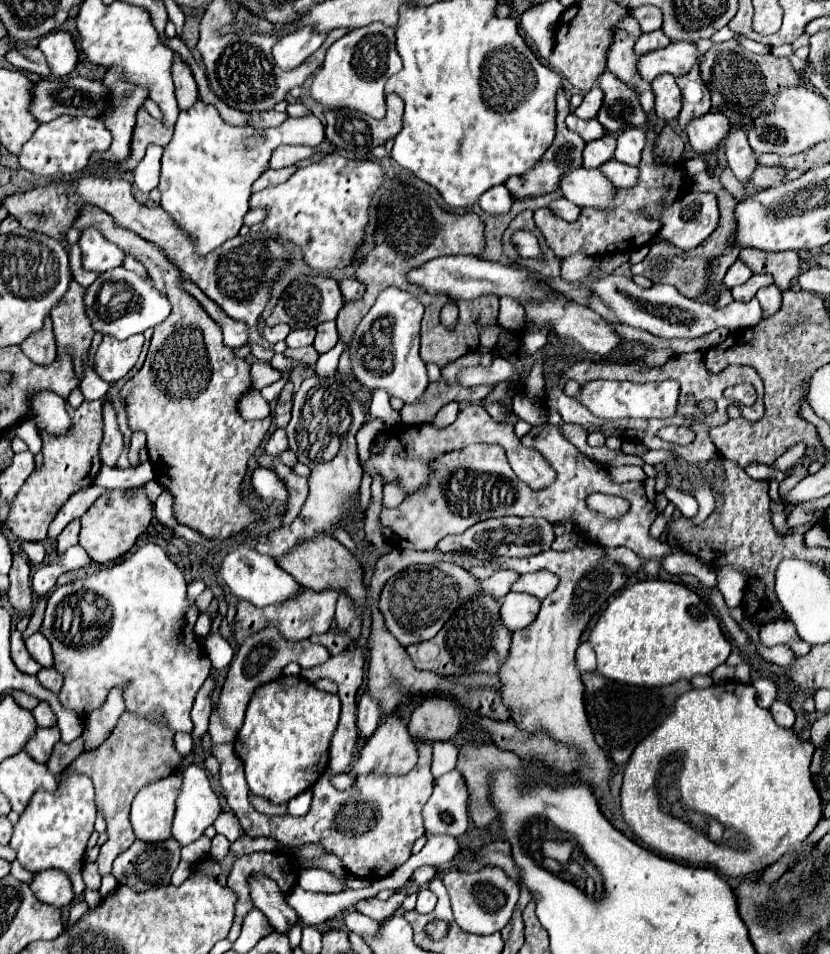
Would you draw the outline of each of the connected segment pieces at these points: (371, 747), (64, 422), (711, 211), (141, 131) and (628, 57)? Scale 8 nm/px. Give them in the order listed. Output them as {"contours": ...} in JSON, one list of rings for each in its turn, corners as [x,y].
{"contours":[[[[390,714],[380,726],[378,730],[372,734],[372,738],[368,740],[368,744],[362,748],[360,758],[354,762],[352,766],[352,776],[360,776],[360,774],[368,774],[368,772],[384,772],[390,776],[402,776],[406,772],[410,772],[410,768],[416,766],[418,754],[416,754],[416,744],[414,738],[408,734],[408,726],[400,716]]],[[[40,392],[30,398],[30,418],[38,430],[48,434],[66,434],[70,428],[70,416],[66,412],[66,400],[54,392]]],[[[688,192],[674,204],[660,206],[660,236],[680,250],[696,248],[718,226],[718,202],[712,192]]],[[[144,108],[138,110],[136,114],[136,128],[134,128],[134,138],[132,138],[132,154],[128,160],[124,160],[122,164],[118,164],[118,172],[130,172],[136,168],[136,164],[144,158],[146,146],[148,144],[158,144],[158,146],[166,146],[172,140],[172,128],[164,126],[162,122],[154,120]]],[[[632,16],[620,20],[620,24],[616,24],[616,32],[612,36],[612,48],[608,48],[608,60],[606,60],[608,70],[616,72],[616,76],[632,88],[634,78],[638,78],[634,42],[640,34],[642,30]]]]}

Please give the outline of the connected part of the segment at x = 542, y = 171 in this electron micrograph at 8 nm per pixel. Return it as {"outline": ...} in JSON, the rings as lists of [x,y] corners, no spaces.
{"outline":[[[560,90],[558,96],[556,96],[556,136],[554,136],[554,144],[546,150],[546,154],[540,158],[540,162],[530,172],[524,172],[524,176],[510,176],[504,182],[514,198],[542,196],[542,194],[554,192],[554,190],[558,190],[558,184],[560,184],[560,178],[562,178],[564,172],[582,166],[582,150],[584,150],[586,142],[576,132],[570,132],[566,128],[564,120],[566,120],[568,114],[570,114],[570,104],[568,104],[568,98],[566,98],[564,90]]]}

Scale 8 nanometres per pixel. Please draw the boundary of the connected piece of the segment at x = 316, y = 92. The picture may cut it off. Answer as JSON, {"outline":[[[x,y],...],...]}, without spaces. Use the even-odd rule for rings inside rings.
{"outline":[[[374,22],[370,26],[352,30],[328,48],[326,62],[312,80],[310,98],[322,104],[326,110],[356,110],[380,120],[386,112],[384,84],[392,74],[400,72],[400,68],[402,60],[396,52],[394,28]]]}

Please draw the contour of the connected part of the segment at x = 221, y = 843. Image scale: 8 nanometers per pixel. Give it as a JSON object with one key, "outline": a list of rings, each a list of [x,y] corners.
{"outline":[[[216,834],[214,838],[212,838],[212,848],[210,848],[210,856],[214,856],[216,860],[222,860],[224,856],[228,856],[228,848],[230,848],[230,842],[224,838],[224,836],[220,836],[220,834]]]}

